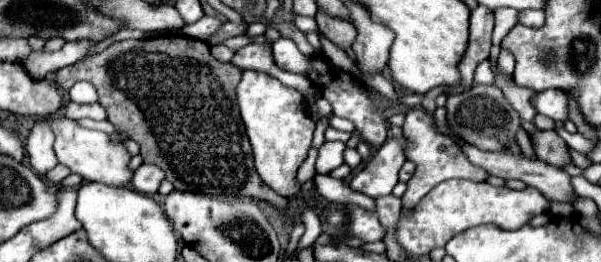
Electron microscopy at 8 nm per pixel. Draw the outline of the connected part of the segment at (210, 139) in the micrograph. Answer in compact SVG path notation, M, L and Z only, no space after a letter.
M163 35L143 41L117 41L103 53L89 55L75 65L63 67L53 75L57 87L67 91L77 81L89 81L99 93L99 103L107 111L107 119L129 139L141 147L145 163L159 165L177 191L197 191L207 195L251 195L285 209L287 199L261 183L253 167L253 151L239 117L235 87L241 71L231 63L221 63L209 53L209 45L183 35Z

